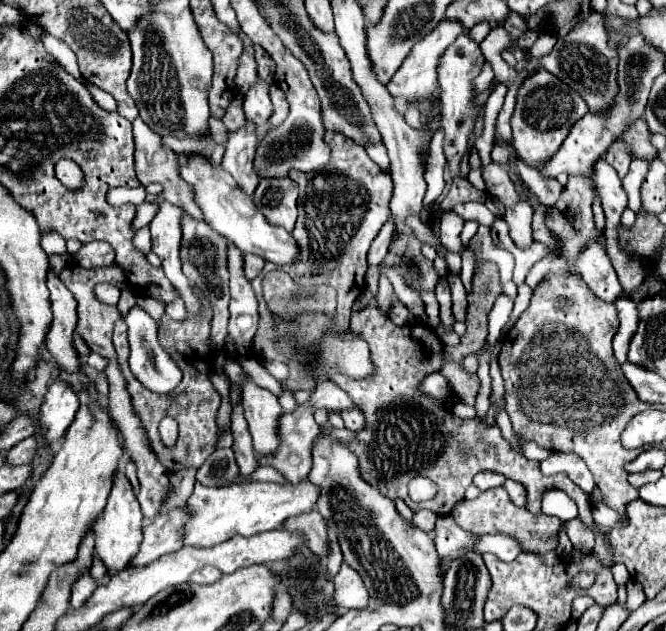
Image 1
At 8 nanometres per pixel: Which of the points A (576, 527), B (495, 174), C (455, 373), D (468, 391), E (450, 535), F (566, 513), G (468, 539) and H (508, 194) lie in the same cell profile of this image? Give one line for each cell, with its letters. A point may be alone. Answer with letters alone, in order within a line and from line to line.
A
B H
C D
E G
F

